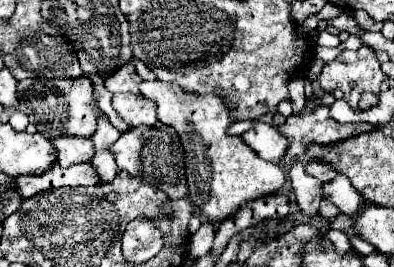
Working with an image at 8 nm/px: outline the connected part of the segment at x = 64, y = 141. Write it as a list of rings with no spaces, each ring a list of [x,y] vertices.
[[[59,136],[53,140],[53,146],[57,148],[59,154],[59,164],[69,168],[73,164],[81,162],[91,162],[95,148],[93,142],[87,138],[69,138],[69,136]]]

